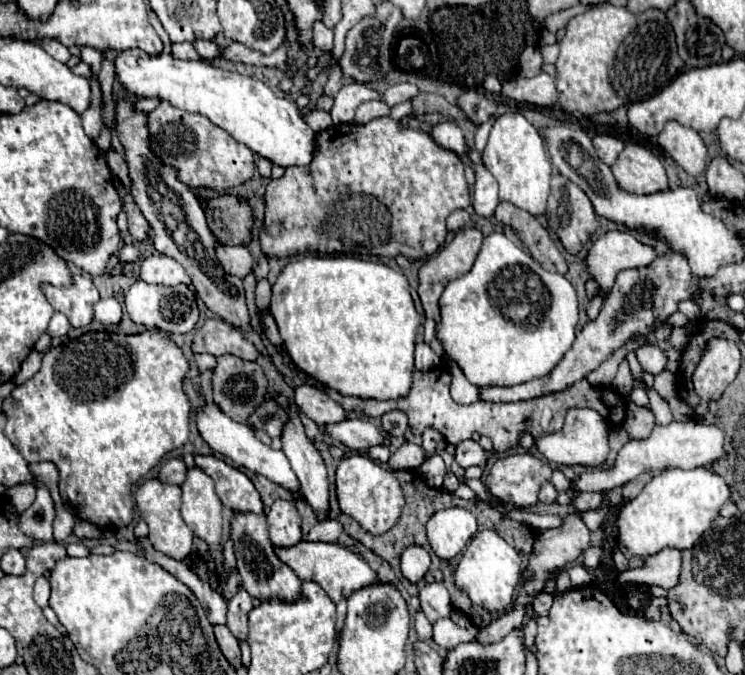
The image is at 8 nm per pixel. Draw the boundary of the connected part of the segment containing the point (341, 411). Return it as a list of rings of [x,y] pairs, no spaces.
[[[310,385],[296,387],[294,401],[298,409],[304,411],[318,425],[334,425],[348,419],[348,411],[316,387]]]

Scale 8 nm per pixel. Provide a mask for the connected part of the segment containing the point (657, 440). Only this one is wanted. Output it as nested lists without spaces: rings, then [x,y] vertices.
[[[672,421],[668,425],[656,425],[648,439],[628,441],[618,451],[614,467],[586,469],[584,473],[576,475],[576,479],[570,483],[570,487],[566,491],[558,493],[556,503],[558,505],[572,505],[574,495],[580,495],[582,491],[596,491],[596,493],[612,491],[614,487],[622,487],[622,485],[634,481],[640,473],[646,473],[646,471],[654,473],[654,471],[664,471],[670,467],[680,467],[680,469],[706,467],[724,455],[722,443],[724,443],[724,433],[716,425],[702,425],[696,421]]]

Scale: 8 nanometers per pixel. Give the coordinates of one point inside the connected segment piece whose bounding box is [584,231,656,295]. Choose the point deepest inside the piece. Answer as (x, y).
(613, 252)

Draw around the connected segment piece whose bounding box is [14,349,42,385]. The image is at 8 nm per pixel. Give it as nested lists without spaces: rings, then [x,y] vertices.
[[[34,349],[34,351],[28,355],[28,359],[22,363],[20,373],[14,377],[14,383],[16,383],[16,385],[22,385],[22,383],[26,383],[28,379],[32,379],[32,377],[40,371],[40,361],[42,361],[42,355]]]

